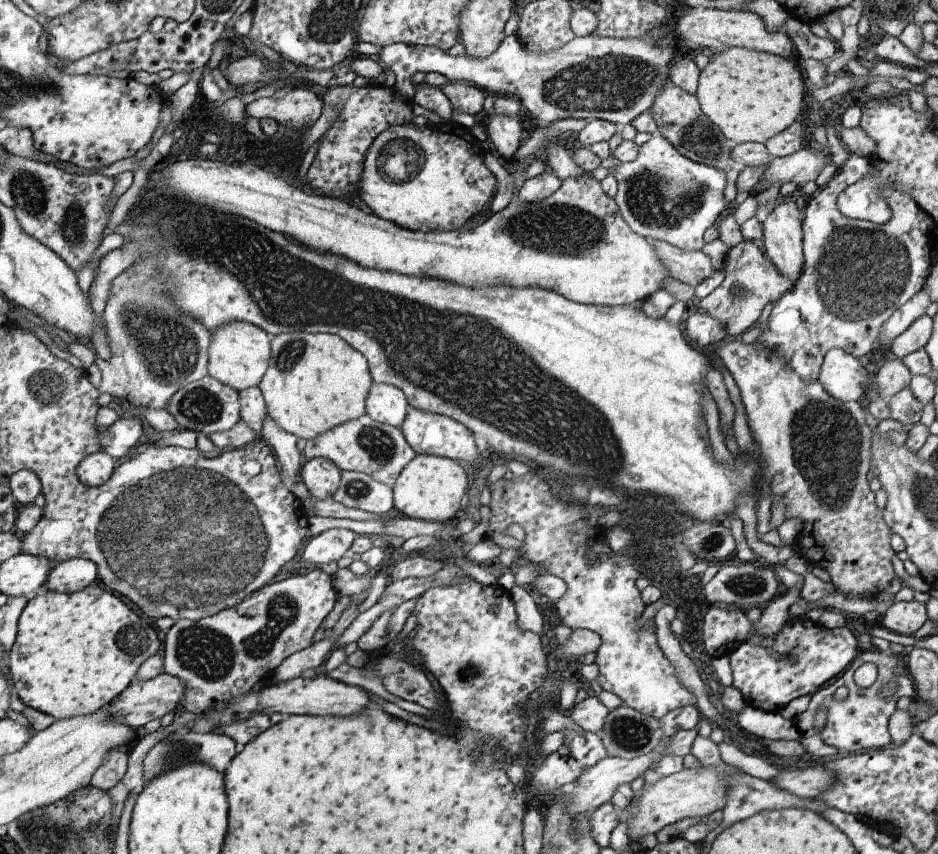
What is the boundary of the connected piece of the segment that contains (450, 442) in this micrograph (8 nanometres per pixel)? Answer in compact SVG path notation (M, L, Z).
M408 405L406 416L399 426L410 446L417 455L436 455L454 460L464 460L471 464L479 462L483 456L474 442L474 433L461 422L448 415L423 411Z

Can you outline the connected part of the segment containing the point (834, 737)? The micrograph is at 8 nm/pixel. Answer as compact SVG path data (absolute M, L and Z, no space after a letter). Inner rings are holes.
M878 649L860 651L858 656L839 677L828 682L824 687L820 687L811 695L807 711L796 717L794 723L802 737L809 737L808 718L812 718L818 712L818 709L826 709L826 724L818 731L819 736L824 744L838 748L838 752L862 754L891 746L889 720L895 710L898 709L896 705L898 700L902 696L916 698L915 686L911 677L908 674L899 675L899 673L894 673L896 661L896 657L890 655L890 652L881 652ZM866 662L876 664L878 667L878 678L872 686L860 688L854 684L852 676ZM892 682L897 682L896 696L885 697L881 689L884 685L889 685ZM840 686L846 686L849 690L848 698L843 702L834 700L834 692Z

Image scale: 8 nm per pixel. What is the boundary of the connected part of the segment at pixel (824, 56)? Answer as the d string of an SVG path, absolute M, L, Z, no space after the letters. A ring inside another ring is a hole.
M788 17L783 24L784 31L793 42L795 47L794 53L796 58L806 60L807 58L816 58L816 60L830 60L840 53L838 43L826 36L820 38L815 36L809 27L809 23L802 20Z

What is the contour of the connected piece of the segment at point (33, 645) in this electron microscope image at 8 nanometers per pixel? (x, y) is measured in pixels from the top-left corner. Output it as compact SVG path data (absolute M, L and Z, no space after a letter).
M96 584L75 593L47 591L26 603L18 621L17 637L9 650L8 667L17 695L27 707L57 719L89 715L108 706L136 678L140 665L154 657L158 644L156 630L118 596Z

